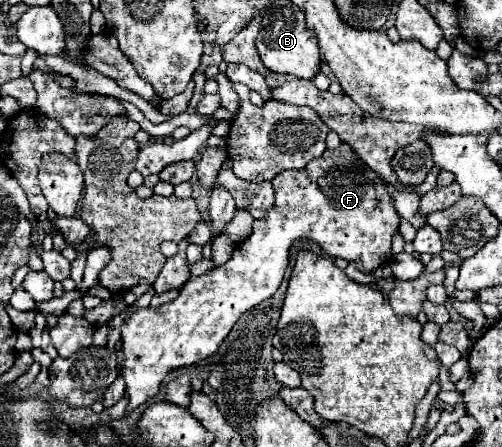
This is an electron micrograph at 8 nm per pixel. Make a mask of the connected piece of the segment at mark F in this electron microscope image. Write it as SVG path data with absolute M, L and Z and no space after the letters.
M340 145L338 149L326 149L322 157L312 159L306 169L300 171L282 171L272 181L276 189L276 203L270 211L266 211L264 219L254 221L252 235L242 243L236 245L234 255L228 263L222 267L216 267L204 275L190 277L188 283L180 289L178 297L158 309L144 307L136 309L124 323L122 323L122 341L126 339L124 351L124 367L122 377L126 381L126 397L128 407L126 413L132 413L138 405L150 401L156 397L162 389L164 377L178 369L178 367L190 367L200 363L202 359L216 353L220 343L226 339L226 335L232 331L234 323L242 317L244 311L256 307L258 303L272 297L282 283L282 277L288 267L288 249L298 239L310 239L318 243L324 253L328 253L332 259L340 257L356 265L358 271L370 273L370 269L378 269L380 265L388 263L392 257L392 237L398 233L400 227L400 215L394 207L394 199L388 193L384 181L380 175L376 175L370 167L366 167L362 161L356 159L356 153L348 149L348 145Z

